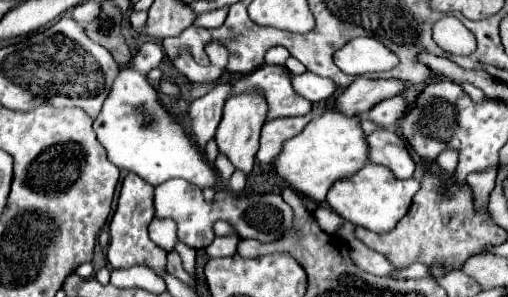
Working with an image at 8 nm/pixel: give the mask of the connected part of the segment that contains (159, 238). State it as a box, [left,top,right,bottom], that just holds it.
[148,218,176,252]

